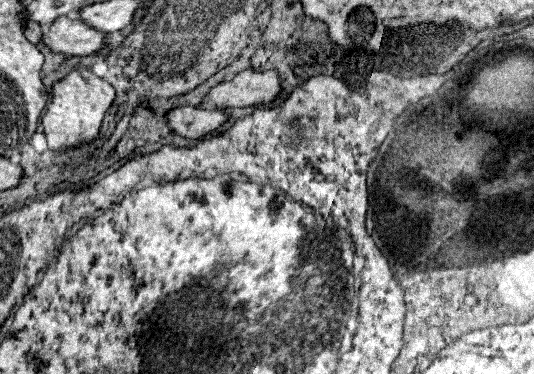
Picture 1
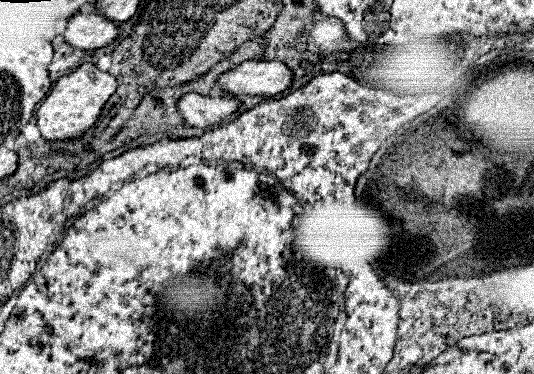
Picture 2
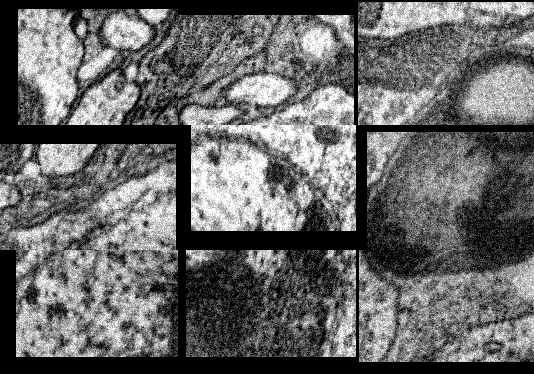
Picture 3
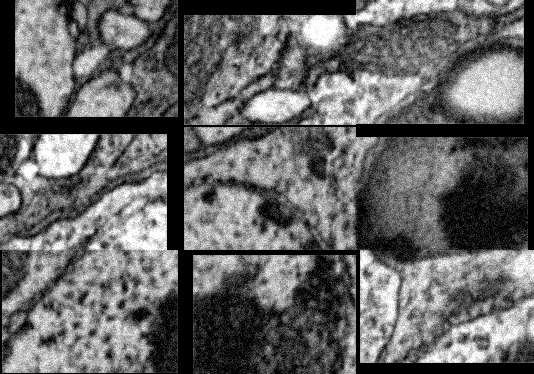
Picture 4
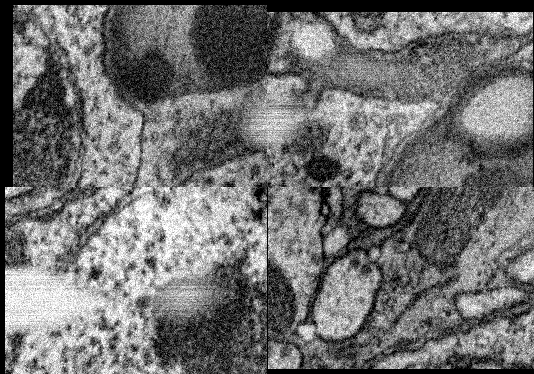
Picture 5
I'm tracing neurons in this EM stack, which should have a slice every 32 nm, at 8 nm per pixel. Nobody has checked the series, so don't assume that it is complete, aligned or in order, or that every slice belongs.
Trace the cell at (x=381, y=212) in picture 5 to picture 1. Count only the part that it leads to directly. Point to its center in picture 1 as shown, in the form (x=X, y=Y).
(x=71, y=38)

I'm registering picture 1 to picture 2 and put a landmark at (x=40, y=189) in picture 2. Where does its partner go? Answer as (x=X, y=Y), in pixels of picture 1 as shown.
(x=44, y=204)

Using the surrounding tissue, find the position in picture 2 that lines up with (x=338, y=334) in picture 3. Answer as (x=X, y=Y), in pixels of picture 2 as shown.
(x=338, y=344)

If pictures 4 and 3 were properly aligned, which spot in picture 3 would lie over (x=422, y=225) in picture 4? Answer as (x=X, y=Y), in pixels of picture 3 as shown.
(x=442, y=240)

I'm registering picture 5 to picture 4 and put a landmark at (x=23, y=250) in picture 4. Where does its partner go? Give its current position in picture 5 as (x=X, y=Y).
(x=22, y=234)

